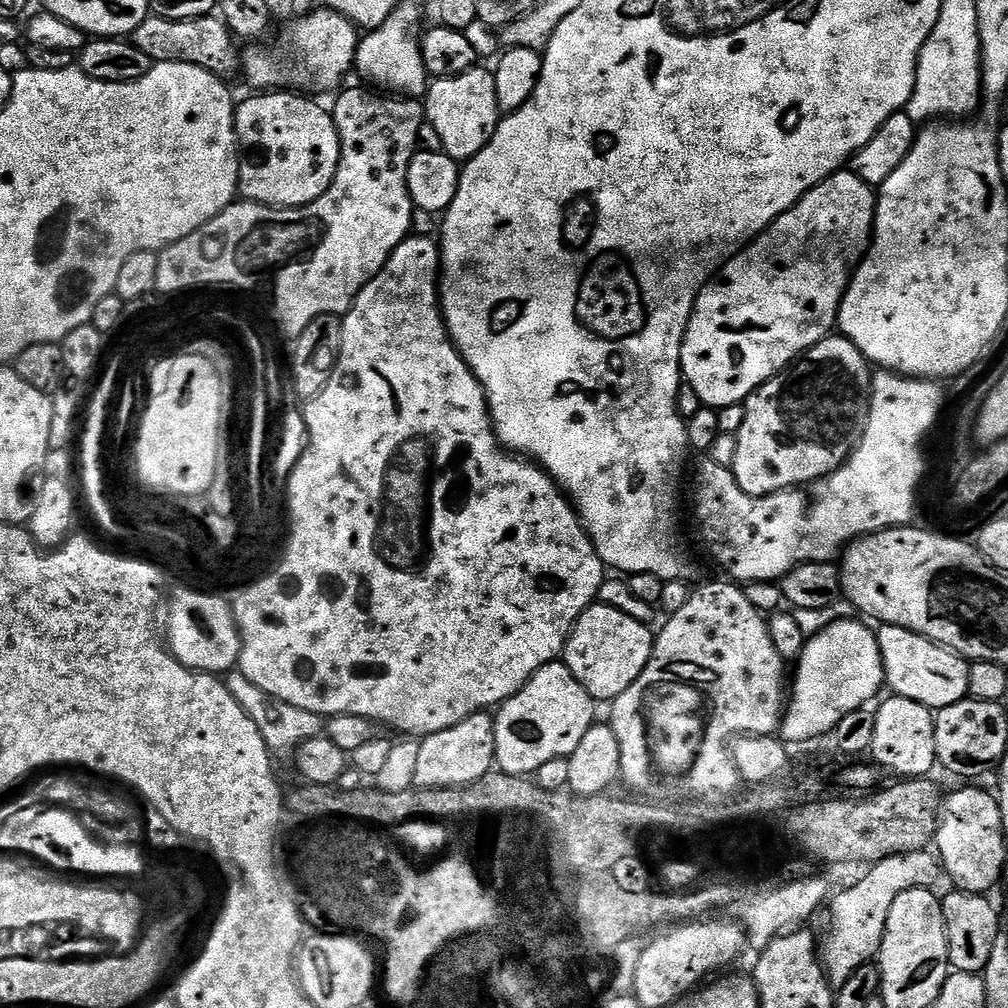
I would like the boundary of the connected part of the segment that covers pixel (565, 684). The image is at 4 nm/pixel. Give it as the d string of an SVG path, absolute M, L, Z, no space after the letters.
M563 662L542 666L528 679L521 692L515 692L499 705L495 713L499 771L528 778L546 766L546 762L572 756L586 730L590 730L597 719L595 707L590 693L577 682L574 674L570 674Z

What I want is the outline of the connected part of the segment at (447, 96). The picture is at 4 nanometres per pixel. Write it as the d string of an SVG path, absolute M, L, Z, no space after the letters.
M483 66L471 68L469 72L463 72L457 76L433 79L426 89L422 103L427 123L430 128L432 124L437 138L440 139L439 147L449 158L457 162L473 160L488 145L490 138L496 132L496 125L502 119L502 113L498 106L498 90L494 88L492 72L489 69L484 69Z

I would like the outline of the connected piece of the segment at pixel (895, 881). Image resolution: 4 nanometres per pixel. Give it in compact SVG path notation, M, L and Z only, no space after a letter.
M931 851L898 854L871 865L857 884L844 888L832 900L832 921L828 933L822 936L822 963L828 982L839 986L864 964L873 963L880 955L882 938L886 934L886 918L894 898L915 888L935 889L942 880L942 865Z

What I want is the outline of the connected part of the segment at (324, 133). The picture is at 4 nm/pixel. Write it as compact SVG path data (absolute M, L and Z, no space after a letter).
M268 90L252 95L256 96L248 96L236 104L236 141L240 143L239 195L245 201L269 204L272 208L301 208L303 204L314 202L326 194L340 169L340 135L331 111L315 104L312 101L315 99L292 90Z

